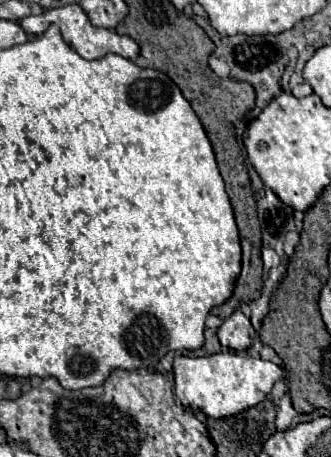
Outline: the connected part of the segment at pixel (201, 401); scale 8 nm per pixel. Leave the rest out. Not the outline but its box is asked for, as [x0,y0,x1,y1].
[173,354,283,418]

